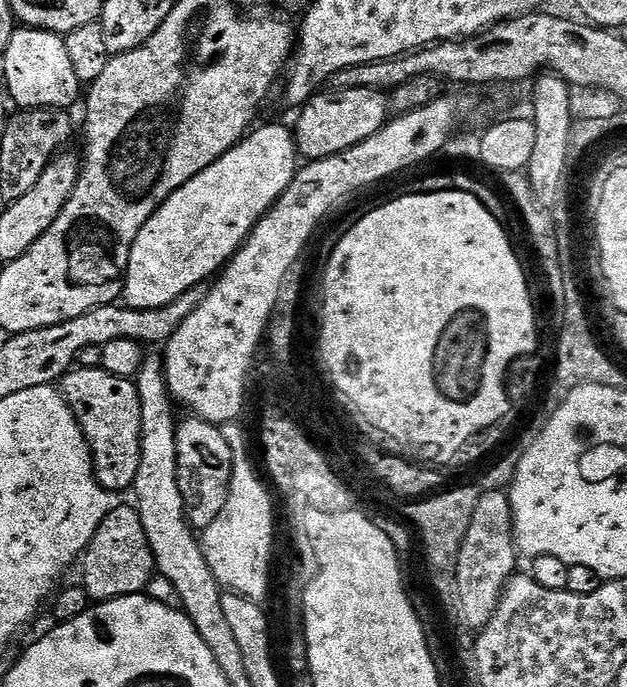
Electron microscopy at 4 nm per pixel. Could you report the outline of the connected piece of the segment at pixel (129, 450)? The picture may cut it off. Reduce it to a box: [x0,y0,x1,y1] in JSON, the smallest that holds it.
[58,367,142,494]

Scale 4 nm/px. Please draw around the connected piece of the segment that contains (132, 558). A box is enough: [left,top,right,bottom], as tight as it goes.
[84,503,157,602]

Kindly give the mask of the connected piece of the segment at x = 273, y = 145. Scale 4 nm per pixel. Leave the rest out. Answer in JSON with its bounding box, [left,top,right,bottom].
[122,124,298,308]

